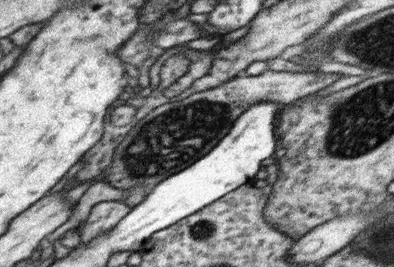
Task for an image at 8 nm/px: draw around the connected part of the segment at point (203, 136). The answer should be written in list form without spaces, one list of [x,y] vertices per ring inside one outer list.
[[[263,71],[261,74],[257,76],[247,76],[246,74],[243,76],[241,74],[235,76],[233,79],[226,80],[225,83],[218,84],[217,87],[213,87],[207,89],[206,91],[194,92],[189,96],[186,96],[182,100],[171,99],[168,103],[161,104],[160,106],[150,110],[143,118],[140,118],[138,121],[135,121],[135,124],[129,129],[129,132],[121,139],[121,142],[115,147],[114,159],[111,161],[111,166],[109,167],[109,172],[106,173],[104,177],[106,183],[109,186],[112,186],[116,189],[131,189],[135,186],[145,186],[146,188],[154,187],[158,182],[165,180],[168,176],[174,175],[175,173],[181,171],[193,164],[196,160],[201,159],[201,156],[205,156],[206,152],[209,152],[213,147],[217,146],[218,142],[223,138],[223,135],[227,134],[227,131],[234,124],[234,120],[238,118],[239,115],[242,114],[243,111],[246,110],[250,104],[259,102],[259,101],[275,101],[276,103],[281,103],[287,105],[292,101],[297,101],[301,97],[305,97],[307,95],[312,95],[313,92],[317,92],[317,90],[321,90],[325,88],[325,86],[335,82],[339,77],[343,76],[339,73],[322,73],[320,71],[316,72],[286,72],[286,71]]]

